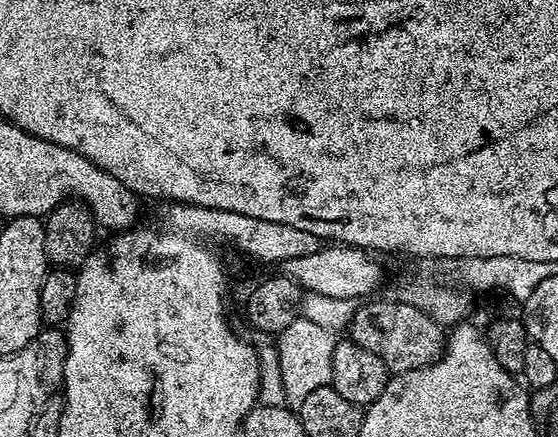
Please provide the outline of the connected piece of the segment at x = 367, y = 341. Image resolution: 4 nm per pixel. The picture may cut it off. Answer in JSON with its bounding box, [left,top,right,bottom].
[348,301,440,373]

